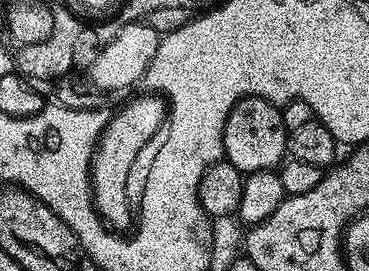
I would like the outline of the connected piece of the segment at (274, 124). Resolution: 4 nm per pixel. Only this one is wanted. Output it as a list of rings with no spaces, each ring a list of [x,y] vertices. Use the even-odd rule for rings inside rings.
[[[249,96],[236,102],[236,106],[232,106],[228,114],[228,122],[224,122],[222,155],[243,174],[269,168],[277,169],[288,156],[286,139],[288,139],[288,133],[284,126],[282,108],[259,96]]]

